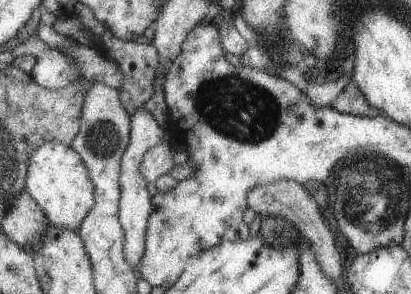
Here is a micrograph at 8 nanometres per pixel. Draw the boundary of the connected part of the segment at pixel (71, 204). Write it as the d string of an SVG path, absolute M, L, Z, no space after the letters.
M45 142L33 151L24 189L43 209L50 225L69 231L79 229L96 203L96 191L84 161L70 145L59 142Z

